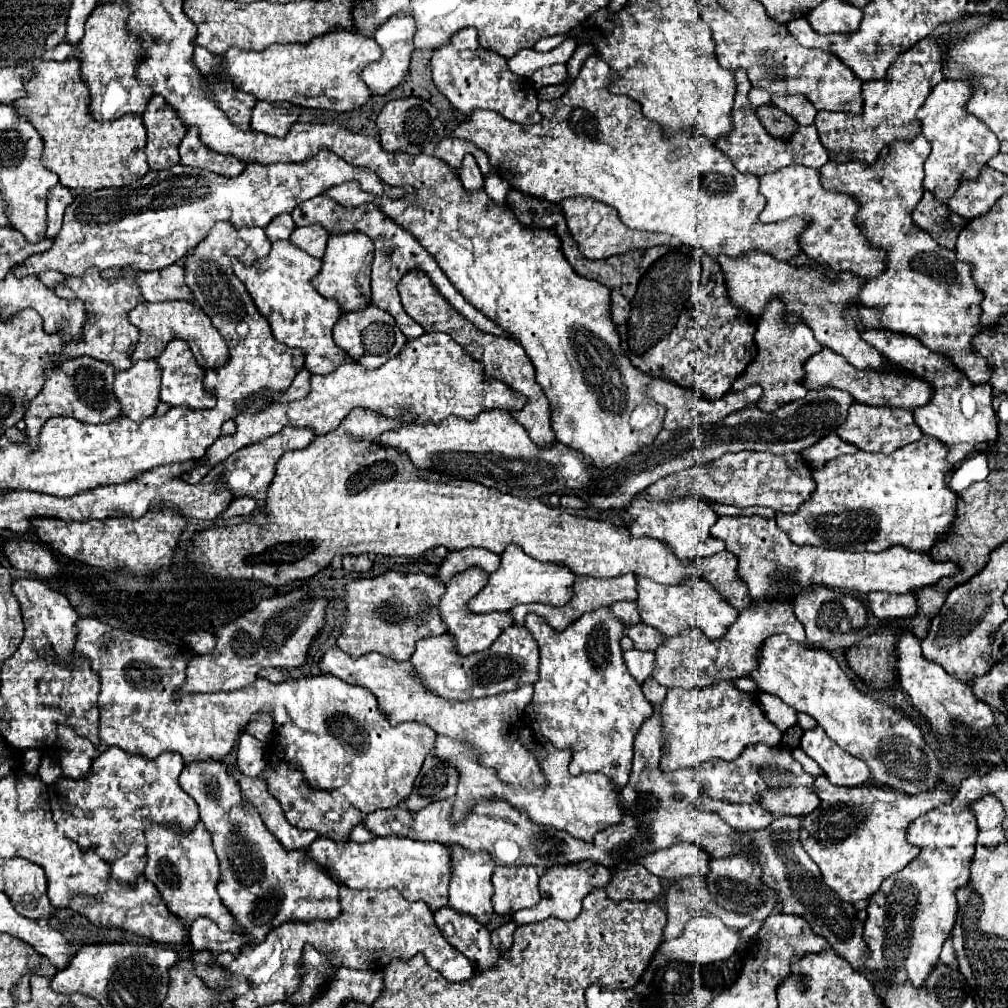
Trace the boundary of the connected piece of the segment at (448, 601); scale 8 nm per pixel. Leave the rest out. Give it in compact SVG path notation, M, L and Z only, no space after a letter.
M470 567L470 569L466 569L464 573L458 573L456 577L452 577L452 579L446 583L446 593L442 595L440 605L438 605L438 615L442 617L442 621L444 621L444 625L446 625L446 633L452 637L458 655L470 655L470 653L488 649L488 647L498 639L498 635L500 635L506 627L510 627L510 617L508 617L506 613L474 615L474 613L470 613L470 611L464 609L464 605L486 585L486 581L488 581L488 575L486 575L482 569Z

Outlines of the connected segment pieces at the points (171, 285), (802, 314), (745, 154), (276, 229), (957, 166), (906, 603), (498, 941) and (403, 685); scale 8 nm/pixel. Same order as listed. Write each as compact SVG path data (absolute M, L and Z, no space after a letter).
M170 265L160 271L138 273L138 285L146 301L190 301L194 299L190 287L184 281L184 269Z
M746 251L744 255L730 259L726 255L716 255L716 261L722 269L728 297L732 305L738 305L738 309L750 313L754 321L760 319L766 305L778 297L784 303L784 311L790 313L788 321L804 321L812 331L818 343L824 347L830 347L838 355L842 355L850 365L864 369L864 367L882 367L888 363L874 347L866 345L854 327L854 321L842 317L844 307L848 303L858 303L858 291L862 287L862 277L854 277L850 273L834 273L832 269L822 269L828 277L822 277L820 271L810 269L796 269L790 267L784 261L778 261L764 251Z
M734 71L736 77L736 99L734 99L734 109L732 109L732 133L726 137L726 141L718 143L718 149L722 153L726 153L734 167L740 173L752 173L756 177L766 175L766 173L774 173L782 167L788 165L804 165L804 167L812 167L812 169L820 169L826 161L828 161L828 151L822 147L816 127L808 125L808 127L800 127L790 139L776 139L770 137L764 129L762 123L758 121L756 113L752 111L752 107L748 105L748 91L750 91L750 81L746 77L746 71Z
M282 215L282 217L276 217L268 227L266 227L266 235L270 237L270 241L284 241L290 237L292 229L294 229L294 221L290 215Z
M942 81L932 89L926 103L916 113L916 117L920 119L922 135L932 145L932 153L924 163L924 189L930 191L936 201L942 201L942 205L946 205L946 199L952 197L960 181L974 181L988 159L998 153L1000 143L996 143L998 139L986 127L986 123L964 111L970 93L970 81Z
M870 593L868 595L868 609L878 619L898 619L910 617L916 613L916 597L906 595L892 595L892 593Z
M510 921L510 923L506 923L506 925L502 925L502 927L492 931L492 941L494 941L494 945L500 951L506 951L506 949L512 947L512 943L514 943L514 929L516 929L516 923Z
M330 647L322 655L318 667L320 667L320 673L324 675L334 675L350 685L360 685L372 691L378 699L380 713L384 713L390 725L416 721L416 723L428 725L438 735L450 735L450 737L470 741L476 747L482 765L496 769L498 777L504 783L520 785L520 787L542 787L546 783L536 757L532 755L530 759L528 749L520 745L516 737L516 729L514 729L520 715L524 713L524 707L530 703L530 697L532 697L530 691L534 691L532 685L522 685L520 689L514 689L514 691L506 691L506 693L482 697L482 699L472 699L472 701L448 701L430 693L414 675L408 661L396 663L388 657L382 657L380 653L366 653L354 659L346 655L342 649Z

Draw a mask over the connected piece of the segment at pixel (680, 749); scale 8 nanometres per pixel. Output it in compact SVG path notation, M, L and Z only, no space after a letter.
M730 681L720 685L708 685L702 689L670 689L662 703L664 745L666 751L660 757L660 769L676 771L686 767L698 767L710 759L736 759L746 745L778 745L782 733L766 719L756 699L750 693L738 691Z

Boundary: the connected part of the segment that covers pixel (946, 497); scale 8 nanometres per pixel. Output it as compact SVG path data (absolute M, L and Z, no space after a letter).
M924 435L920 441L904 445L892 455L854 453L828 461L824 467L814 469L812 477L818 483L814 495L798 513L776 513L776 525L788 533L798 545L826 545L828 549L842 551L884 551L890 545L902 545L910 551L928 551L938 537L946 537L956 517L956 493L948 487L946 475L954 467L946 461L948 449L942 441Z

